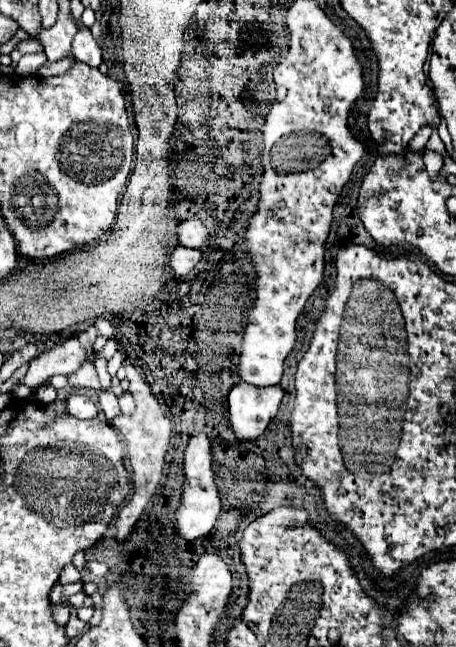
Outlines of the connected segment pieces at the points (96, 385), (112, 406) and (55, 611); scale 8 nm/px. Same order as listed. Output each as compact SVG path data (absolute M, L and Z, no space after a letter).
M91 357L85 359L85 365L81 365L81 369L77 369L71 375L67 375L67 383L73 389L99 389L99 391L103 391Z
M105 391L105 393L99 393L99 407L103 409L109 409L109 411L103 411L105 417L111 421L115 415L119 415L119 405L117 405L117 397L111 393L111 391Z
M52 604L51 609L54 621L60 626L66 626L70 619L68 606Z

